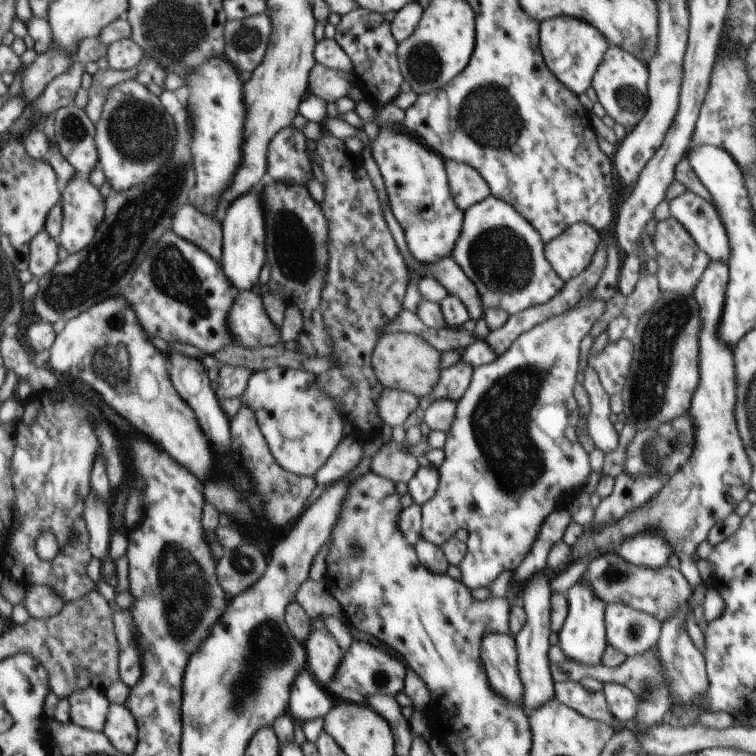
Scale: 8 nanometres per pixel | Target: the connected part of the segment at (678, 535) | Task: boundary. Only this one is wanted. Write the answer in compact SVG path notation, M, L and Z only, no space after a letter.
M710 260L694 290L693 298L700 310L702 330L699 338L699 384L692 396L688 412L696 430L691 457L678 472L665 480L662 490L640 508L628 512L618 522L604 524L594 530L584 529L572 546L571 561L586 554L593 559L602 554L615 554L626 538L652 530L670 544L673 553L681 560L683 565L679 569L692 586L692 590L704 582L698 573L697 562L694 562L695 551L701 542L707 540L712 526L720 524L735 512L735 506L745 498L746 490L751 488L750 479L753 473L751 460L740 440L734 418L736 378L734 378L733 348L724 344L716 334L716 326L720 324L722 316L726 284L728 284L728 265Z

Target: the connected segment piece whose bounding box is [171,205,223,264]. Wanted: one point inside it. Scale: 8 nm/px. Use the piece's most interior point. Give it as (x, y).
(204, 230)

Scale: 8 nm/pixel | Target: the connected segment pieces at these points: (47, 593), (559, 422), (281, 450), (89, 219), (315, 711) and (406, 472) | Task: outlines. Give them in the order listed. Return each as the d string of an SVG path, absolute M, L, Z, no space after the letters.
M30 585L22 602L30 619L46 619L60 613L65 603L54 592L52 586Z
M590 290L590 292L584 294L584 296L580 298L580 302L576 302L576 306L572 306L570 310L566 310L559 316L554 316L554 318L548 318L544 320L544 322L540 322L540 324L536 324L536 326L530 328L528 332L522 332L522 334L510 344L508 350L500 355L497 360L473 368L470 386L468 386L468 389L456 404L452 428L445 434L446 439L443 447L445 453L444 462L440 468L437 468L439 472L439 484L436 488L436 494L434 494L428 502L421 505L421 538L428 540L428 542L432 542L435 546L442 547L442 544L444 544L446 540L455 536L457 530L462 528L469 532L468 541L465 543L467 544L466 555L457 566L461 572L461 582L471 591L474 590L474 588L489 587L504 570L510 570L510 572L516 570L516 568L520 566L520 562L522 562L522 560L526 558L528 552L530 552L534 542L536 542L540 528L548 514L556 511L557 508L561 506L564 494L570 495L576 486L582 487L582 484L586 482L586 478L588 478L591 472L588 453L582 448L582 444L578 444L576 428L580 417L579 407L574 398L573 391L577 384L576 380L578 380L578 370L580 368L580 343L582 339L589 334L597 320L603 315L605 306L606 302L596 300L593 290Z
M293 368L256 371L240 398L241 403L255 413L276 463L287 472L300 476L315 476L349 431L348 422L338 412L336 402L320 388L316 377Z
M75 174L66 184L60 204L63 221L60 244L69 254L81 251L90 245L104 218L104 198L98 188Z
M304 668L290 688L289 715L298 718L302 724L314 718L324 719L332 708L330 696L328 696L315 680L311 672Z
M394 441L383 444L371 459L371 471L394 484L408 483L419 468L417 459L411 454L410 449Z

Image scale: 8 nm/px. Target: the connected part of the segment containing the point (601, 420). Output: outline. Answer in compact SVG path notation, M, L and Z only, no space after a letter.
M586 366L584 374L584 390L588 394L590 402L590 414L588 414L587 428L588 434L594 441L598 450L609 453L618 448L618 435L615 432L612 422L610 422L610 396L602 388L598 374L594 372L592 366Z

